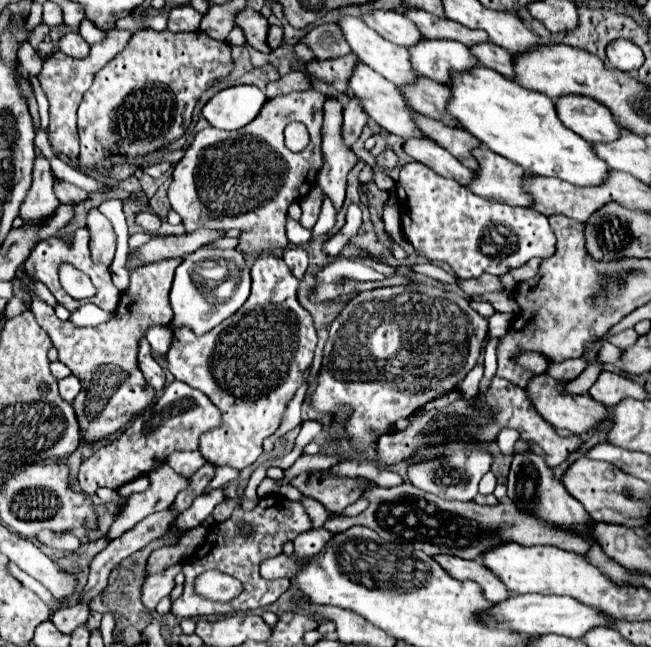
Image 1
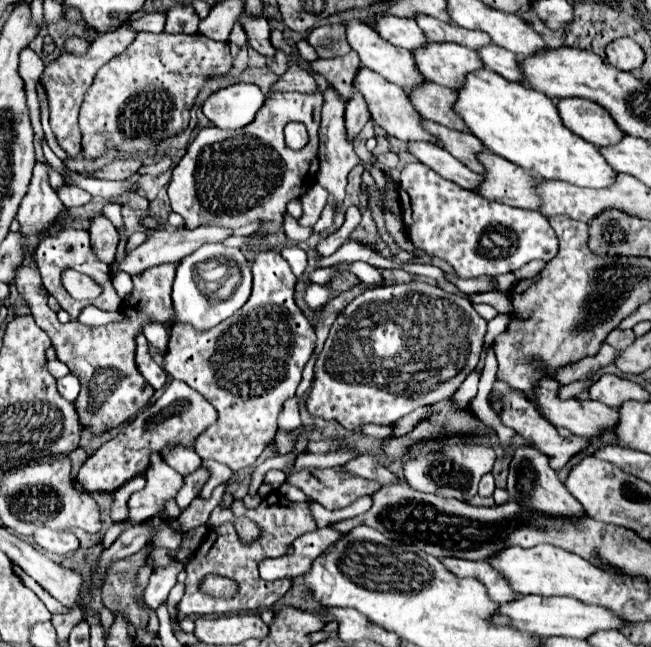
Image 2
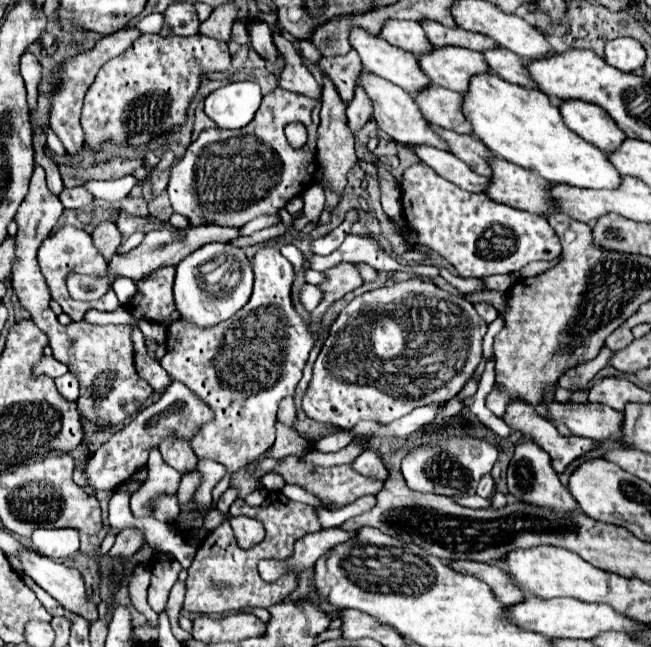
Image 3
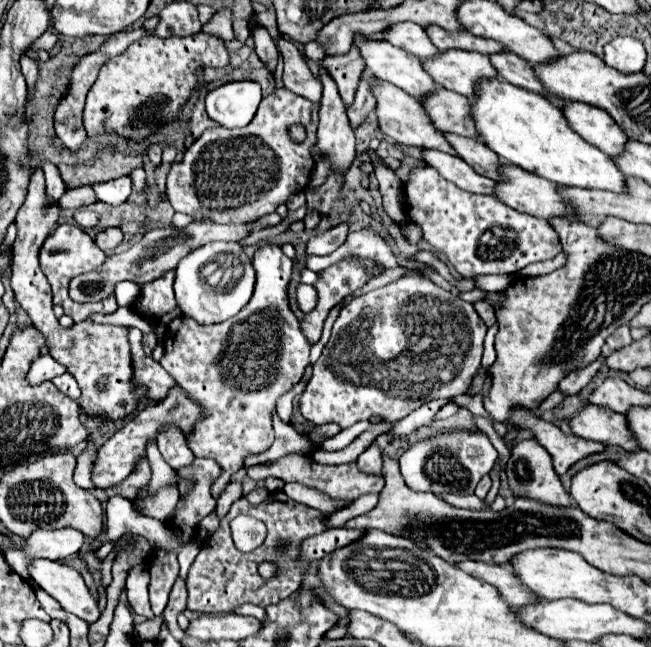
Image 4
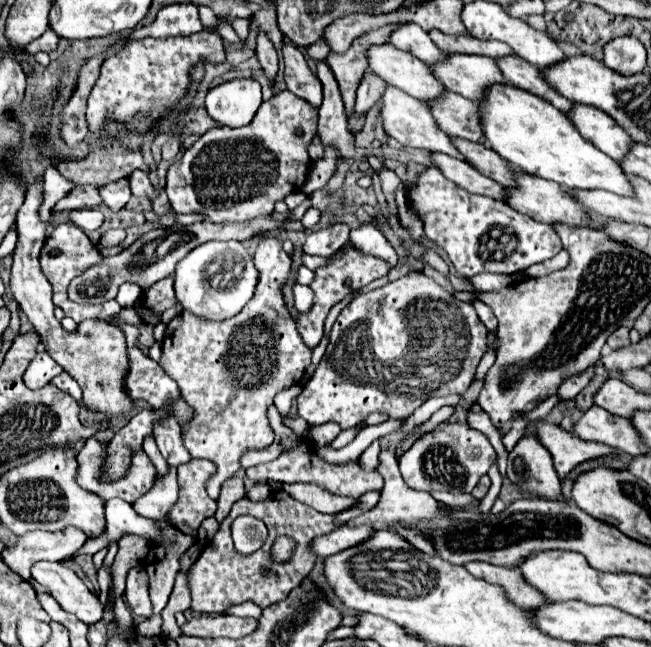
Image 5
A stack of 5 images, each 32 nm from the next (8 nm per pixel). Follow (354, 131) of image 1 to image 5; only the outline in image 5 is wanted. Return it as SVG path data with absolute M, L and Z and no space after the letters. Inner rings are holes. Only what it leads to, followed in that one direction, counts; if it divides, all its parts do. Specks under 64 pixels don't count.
M368 72L368 74L362 78L360 88L358 88L358 96L356 96L356 116L352 118L352 124L358 120L358 116L360 116L362 112L370 110L370 108L376 104L376 100L384 94L386 86L388 86L388 84L386 84L378 74L374 74L374 72Z

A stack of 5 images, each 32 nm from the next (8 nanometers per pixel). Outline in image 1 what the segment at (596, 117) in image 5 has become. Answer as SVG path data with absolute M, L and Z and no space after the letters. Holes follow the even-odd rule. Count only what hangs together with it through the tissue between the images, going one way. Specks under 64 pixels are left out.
M560 96L556 100L556 110L566 128L592 144L614 142L620 138L620 126L612 118L608 108L592 98Z

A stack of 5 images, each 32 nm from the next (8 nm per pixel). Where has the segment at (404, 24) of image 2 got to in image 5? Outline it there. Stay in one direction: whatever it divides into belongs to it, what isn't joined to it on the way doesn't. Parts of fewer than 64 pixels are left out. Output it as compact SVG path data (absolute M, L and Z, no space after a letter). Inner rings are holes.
M412 22L402 24L396 32L392 32L390 42L396 48L414 54L416 58L420 58L426 64L438 64L448 58L446 52L440 52L440 48L436 48L436 44L430 40L428 32L424 32L418 24L412 24Z

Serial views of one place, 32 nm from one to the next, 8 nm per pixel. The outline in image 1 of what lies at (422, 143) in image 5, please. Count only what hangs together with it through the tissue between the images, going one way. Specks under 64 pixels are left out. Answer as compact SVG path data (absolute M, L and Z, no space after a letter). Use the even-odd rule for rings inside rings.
M362 62L356 64L354 68L354 74L352 74L352 80L348 82L350 84L350 94L354 98L360 98L368 116L380 126L384 128L386 132L390 134L396 134L400 136L402 140L408 140L408 138L424 138L426 134L416 126L414 118L412 118L412 108L406 104L400 88L388 80L384 80L380 74L372 72L370 68L366 68Z

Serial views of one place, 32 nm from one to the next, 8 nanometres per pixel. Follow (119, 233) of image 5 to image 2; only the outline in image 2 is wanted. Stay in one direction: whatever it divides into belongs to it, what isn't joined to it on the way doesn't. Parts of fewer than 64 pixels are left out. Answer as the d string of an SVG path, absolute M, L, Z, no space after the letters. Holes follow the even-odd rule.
M106 216L92 218L90 238L92 238L92 248L96 250L96 256L100 256L100 260L110 264L114 260L116 246L118 246L118 240L120 240L114 224Z

